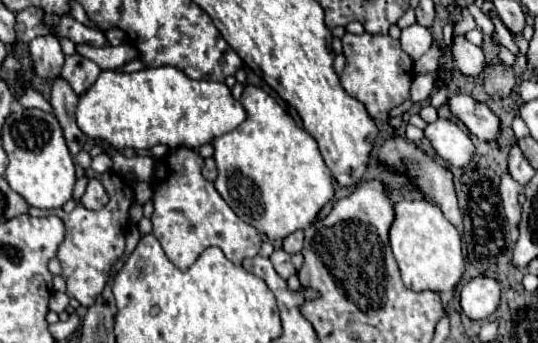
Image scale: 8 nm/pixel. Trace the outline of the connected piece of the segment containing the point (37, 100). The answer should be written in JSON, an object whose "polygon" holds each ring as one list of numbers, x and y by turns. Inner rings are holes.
{"polygon":[[27,87,27,91,25,91,25,95,23,95,23,99,17,99,23,107,29,107,29,109,41,109,41,111,47,111,47,113,53,113,53,107,51,107,51,103,47,101,47,99,43,99,33,87]]}

